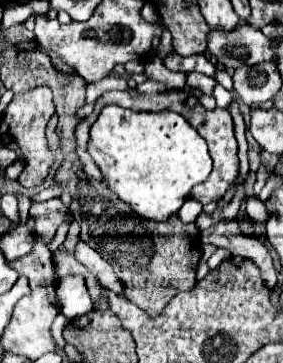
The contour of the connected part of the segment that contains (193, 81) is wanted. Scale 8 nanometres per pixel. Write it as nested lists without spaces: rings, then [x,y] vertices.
[[[187,72],[185,84],[187,84],[189,88],[199,88],[199,90],[203,90],[205,94],[211,94],[211,90],[213,90],[213,86],[215,86],[215,78],[207,78],[207,76],[199,74],[199,72]]]

